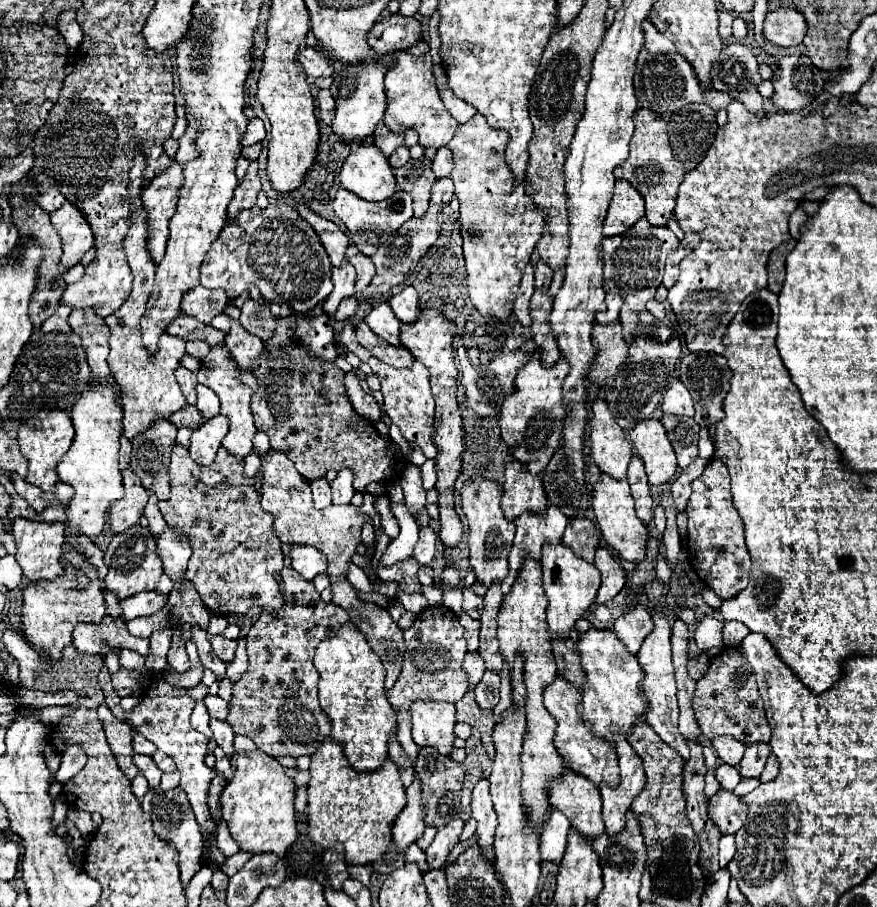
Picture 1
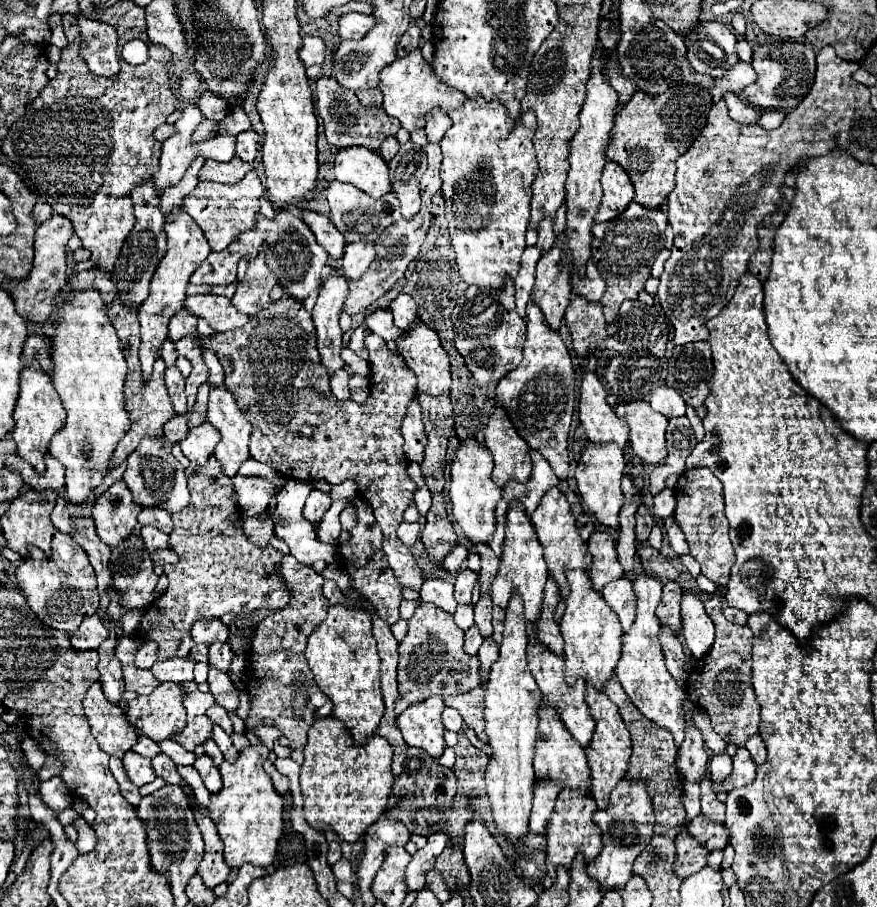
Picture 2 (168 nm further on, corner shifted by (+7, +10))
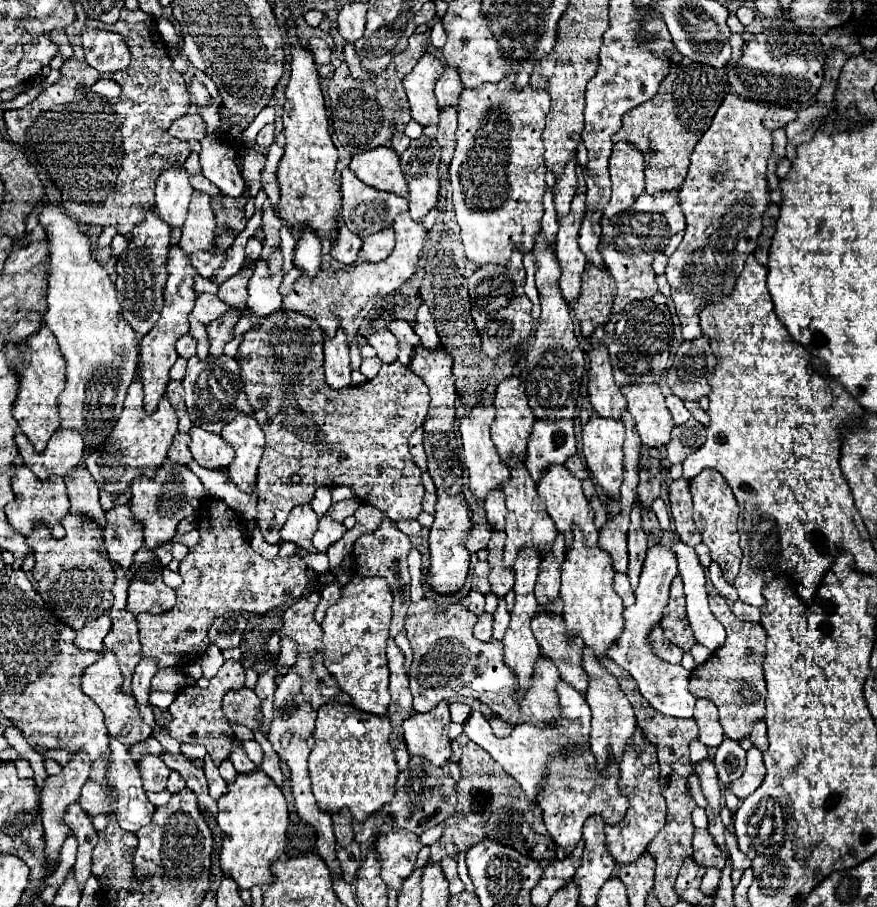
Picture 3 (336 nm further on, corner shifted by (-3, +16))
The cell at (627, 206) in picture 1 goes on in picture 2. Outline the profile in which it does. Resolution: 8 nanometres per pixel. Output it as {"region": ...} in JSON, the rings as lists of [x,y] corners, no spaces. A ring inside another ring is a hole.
{"region":[[[606,162],[602,172],[602,204],[594,216],[596,222],[608,222],[620,216],[634,198],[634,186],[626,170],[616,162]]]}

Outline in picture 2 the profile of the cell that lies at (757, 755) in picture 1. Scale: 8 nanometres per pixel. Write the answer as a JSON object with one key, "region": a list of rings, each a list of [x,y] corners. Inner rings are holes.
{"region":[[[738,748],[736,756],[734,756],[734,770],[730,774],[730,778],[726,778],[722,784],[714,784],[712,792],[720,794],[720,792],[732,792],[740,786],[748,786],[752,784],[756,778],[756,764],[752,762],[750,754],[744,748]]]}

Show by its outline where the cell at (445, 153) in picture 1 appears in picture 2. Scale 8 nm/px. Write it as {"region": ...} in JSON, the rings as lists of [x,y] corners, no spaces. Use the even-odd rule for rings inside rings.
{"region":[[[440,108],[430,110],[426,116],[426,128],[424,128],[428,134],[428,142],[440,142],[450,126],[452,126],[452,120],[444,110]]]}

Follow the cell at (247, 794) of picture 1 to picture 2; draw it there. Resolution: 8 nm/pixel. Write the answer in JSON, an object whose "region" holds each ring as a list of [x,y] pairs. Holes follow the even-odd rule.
{"region":[[[258,744],[258,746],[250,746],[244,752],[240,752],[240,758],[230,764],[230,762],[222,762],[220,764],[220,774],[222,774],[222,790],[218,794],[210,796],[210,808],[208,808],[208,816],[210,820],[216,824],[218,836],[224,842],[224,858],[226,864],[230,868],[240,868],[242,864],[254,864],[254,866],[270,866],[274,862],[276,856],[276,848],[278,848],[278,838],[282,836],[282,796],[274,792],[272,780],[268,778],[268,774],[262,768],[262,760],[268,756],[268,748]]]}

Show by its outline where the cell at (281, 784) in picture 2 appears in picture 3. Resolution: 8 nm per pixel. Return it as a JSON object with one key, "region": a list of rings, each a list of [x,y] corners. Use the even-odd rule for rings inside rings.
{"region":[[[254,730],[254,738],[260,742],[260,746],[262,746],[262,750],[264,750],[264,760],[262,760],[260,768],[262,768],[278,786],[282,786],[284,776],[282,776],[282,770],[280,770],[280,758],[278,758],[278,754],[272,750],[272,744],[268,742],[268,738],[266,738],[260,730]]]}

